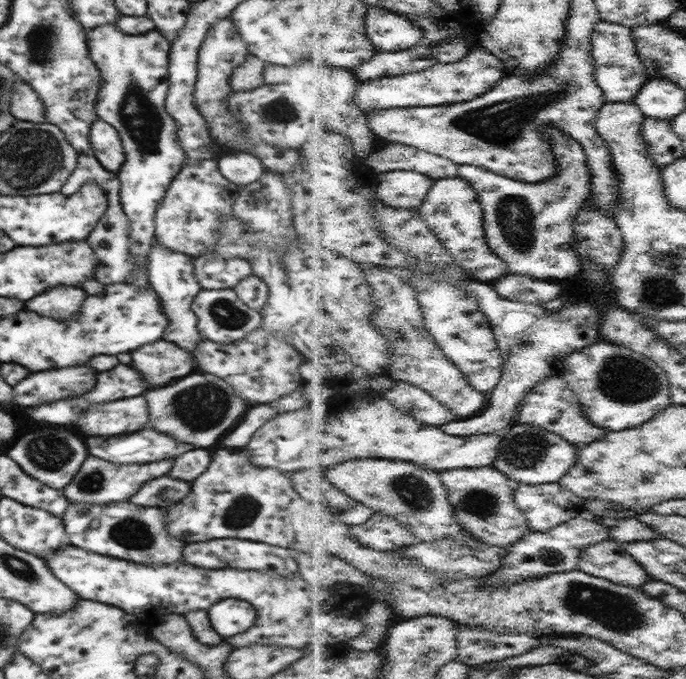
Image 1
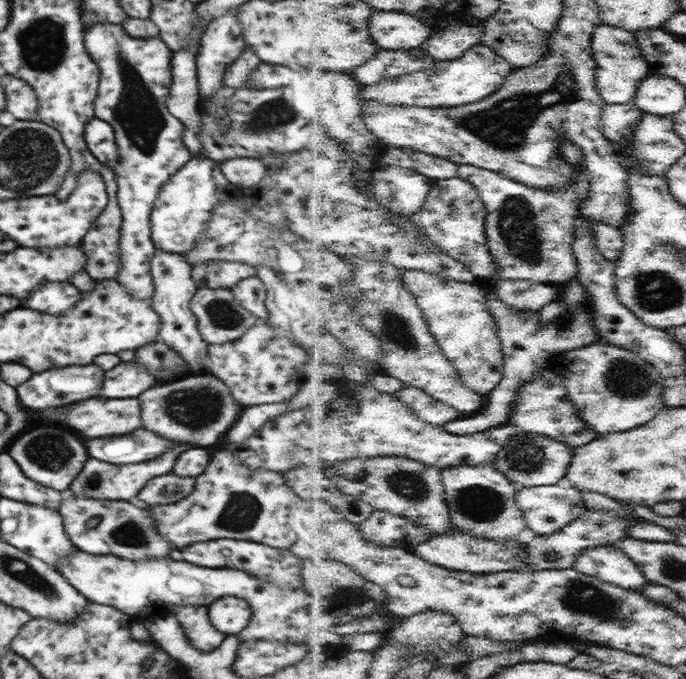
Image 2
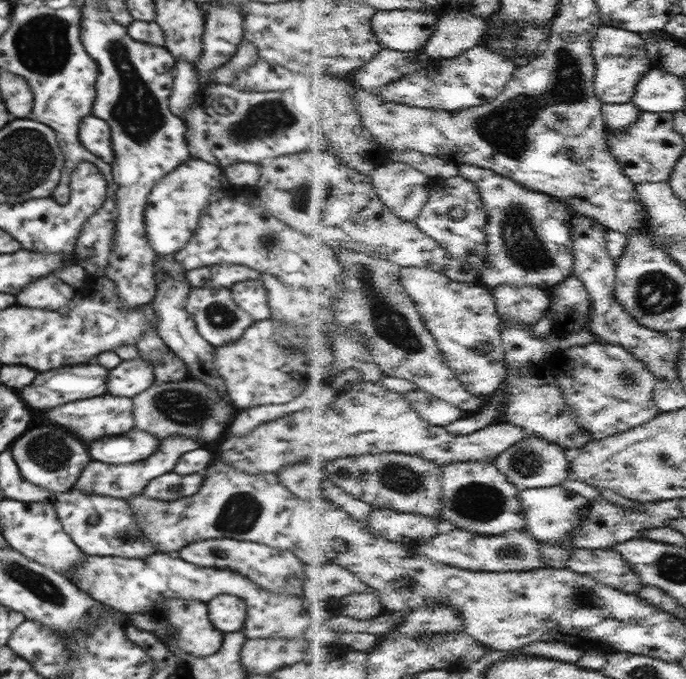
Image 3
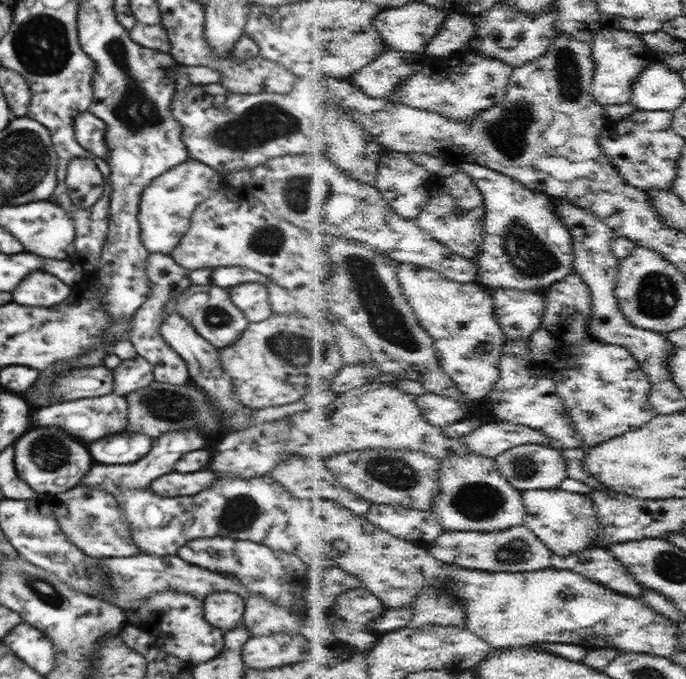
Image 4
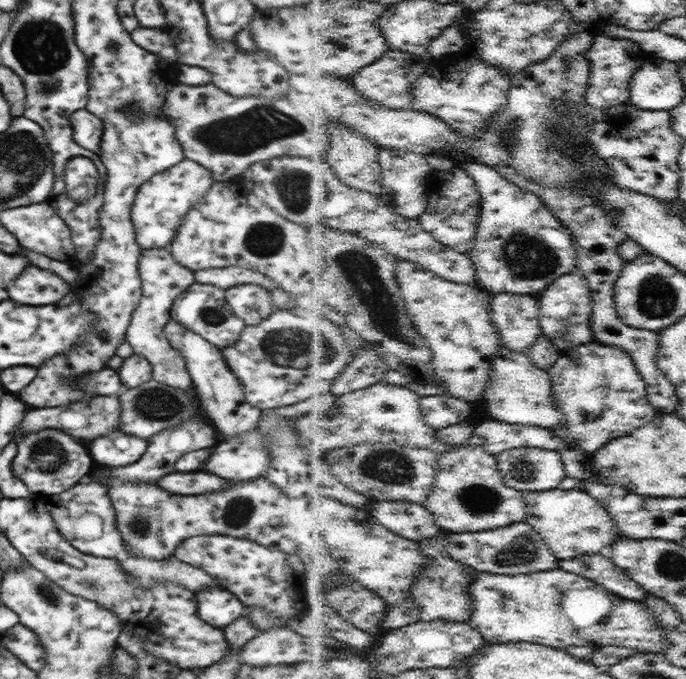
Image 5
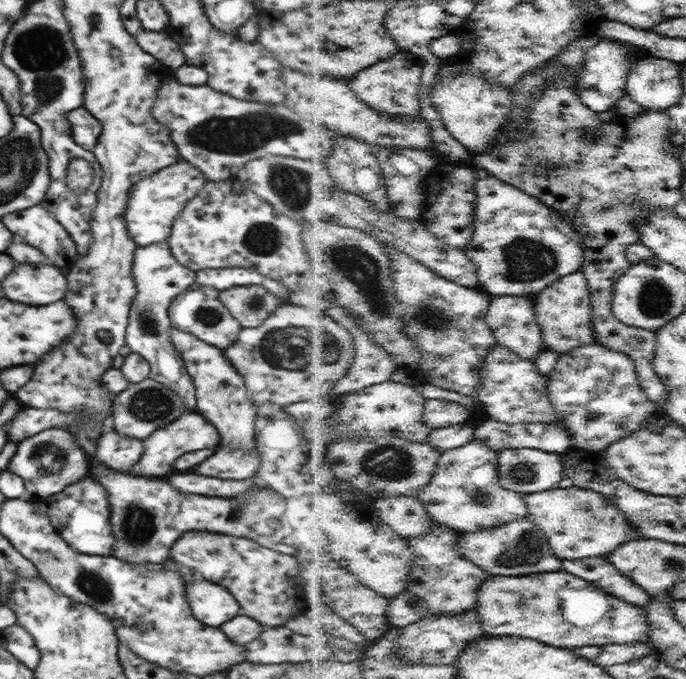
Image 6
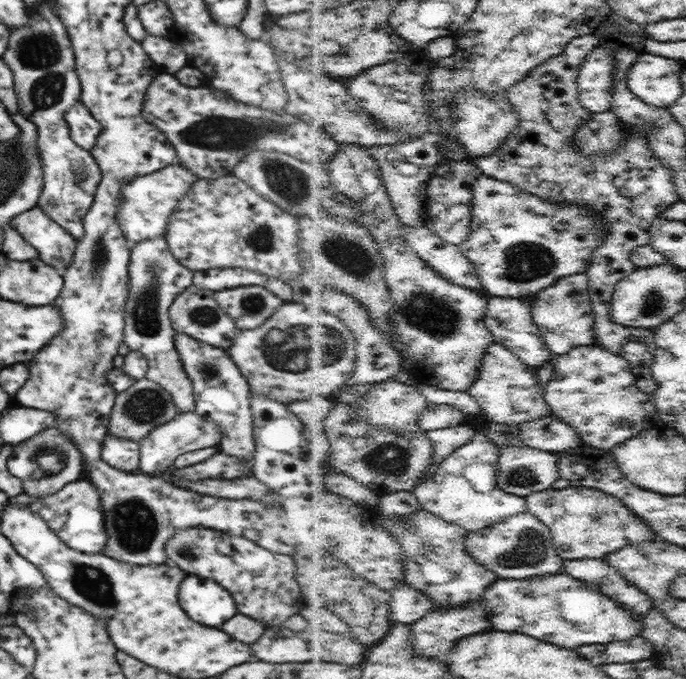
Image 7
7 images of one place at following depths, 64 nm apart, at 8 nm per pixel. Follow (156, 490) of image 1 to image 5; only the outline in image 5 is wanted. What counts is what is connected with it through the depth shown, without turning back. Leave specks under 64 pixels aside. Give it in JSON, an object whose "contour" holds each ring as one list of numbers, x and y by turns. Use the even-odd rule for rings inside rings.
{"contour":[[202,470,202,472,196,472,196,474,192,474,192,472,168,474,168,476,162,476,156,484,170,494,192,496,192,494,220,491,220,488,224,488,224,486,230,487,232,480,222,480,219,476]]}

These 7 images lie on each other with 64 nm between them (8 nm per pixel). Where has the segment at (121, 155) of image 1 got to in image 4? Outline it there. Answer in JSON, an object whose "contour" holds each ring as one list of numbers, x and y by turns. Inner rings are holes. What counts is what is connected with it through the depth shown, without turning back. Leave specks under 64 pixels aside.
{"contour":[[89,110,80,112,74,118,75,137,78,144,92,155,106,159,108,148,106,142,106,123,94,116]]}

